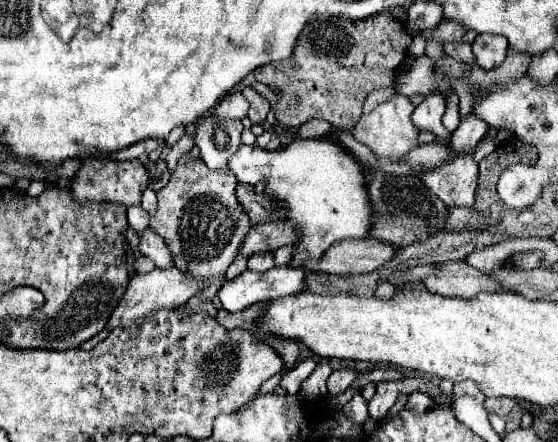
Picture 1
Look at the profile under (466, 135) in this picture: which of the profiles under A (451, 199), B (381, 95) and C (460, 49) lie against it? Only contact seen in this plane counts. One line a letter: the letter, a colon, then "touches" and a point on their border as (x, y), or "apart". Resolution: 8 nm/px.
A: touches (462, 152)
B: apart
C: apart

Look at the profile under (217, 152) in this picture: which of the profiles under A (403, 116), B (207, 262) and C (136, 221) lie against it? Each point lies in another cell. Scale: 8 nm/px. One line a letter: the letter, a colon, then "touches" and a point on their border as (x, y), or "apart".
A: apart
B: touches (209, 167)
C: apart

